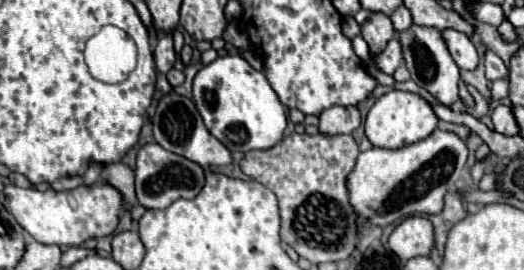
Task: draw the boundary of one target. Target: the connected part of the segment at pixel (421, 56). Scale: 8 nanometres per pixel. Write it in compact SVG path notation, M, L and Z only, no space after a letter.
M412 24L412 28L404 30L400 36L400 44L404 50L404 62L412 74L412 80L428 90L440 104L444 106L452 106L458 100L458 82L460 82L460 70L456 66L456 62L452 60L440 32L436 28L424 28L424 26L416 26Z

